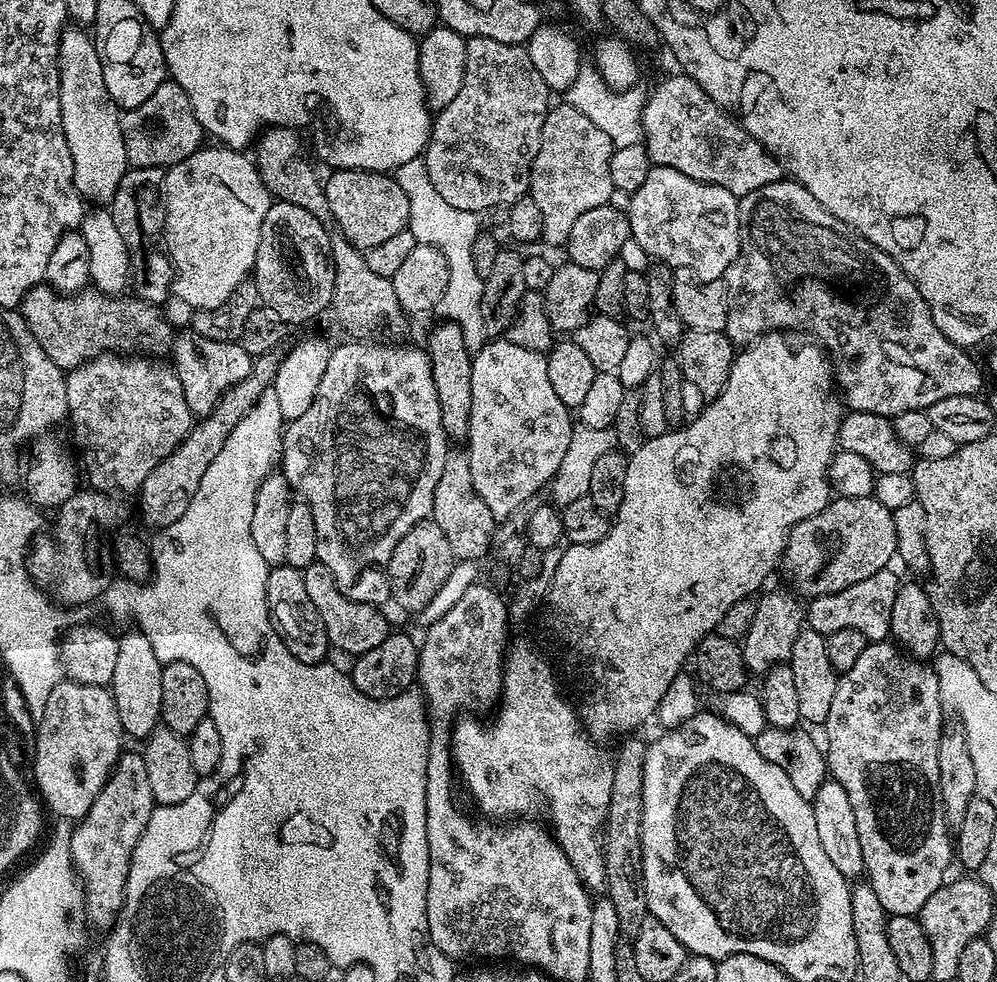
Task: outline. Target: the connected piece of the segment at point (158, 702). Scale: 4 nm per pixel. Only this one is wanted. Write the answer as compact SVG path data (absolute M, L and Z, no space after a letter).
M139 630L132 631L125 636L121 635L118 639L118 659L110 691L118 706L118 718L124 727L125 737L132 739L133 736L137 742L143 742L161 723L164 665L154 654L154 646L150 646L150 638L146 638L146 634Z

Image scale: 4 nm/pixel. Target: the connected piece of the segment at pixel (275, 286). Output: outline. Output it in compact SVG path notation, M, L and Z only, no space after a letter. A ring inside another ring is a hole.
M276 200L270 206L270 210L266 210L266 222L262 222L262 234L260 235L260 241L258 242L254 279L258 286L261 305L270 310L275 310L278 314L278 318L282 318L285 324L289 326L304 324L307 320L312 320L315 316L322 315L324 311L327 313L332 303L332 295L334 294L334 270L332 269L332 258L330 255L330 232L327 232L324 227L326 227L325 221L314 218L314 214L310 214L310 210L302 210L302 206L294 206L294 202Z

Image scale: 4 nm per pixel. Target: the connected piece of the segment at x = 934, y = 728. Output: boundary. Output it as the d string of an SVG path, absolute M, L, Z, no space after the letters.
M878 640L869 642L866 650L862 650L860 657L854 661L854 666L850 666L850 670L846 670L837 679L830 714L826 714L826 722L822 726L822 732L824 732L822 744L826 749L827 771L831 779L842 782L842 787L846 789L846 795L850 798L850 807L854 809L854 822L858 826L858 842L862 842L866 882L874 890L874 894L878 894L878 902L882 902L888 916L916 916L922 910L922 906L926 906L926 898L930 898L930 894L934 894L934 890L938 890L941 884L945 883L949 875L947 874L948 863L953 863L954 860L954 846L944 817L942 794L938 790L938 742L940 733L946 727L944 719L946 719L946 713L940 704L935 667L909 656L895 643Z

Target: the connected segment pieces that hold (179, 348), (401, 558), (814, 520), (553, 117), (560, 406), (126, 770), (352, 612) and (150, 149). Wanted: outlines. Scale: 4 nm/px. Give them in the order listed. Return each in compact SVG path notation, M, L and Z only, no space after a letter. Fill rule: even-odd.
M191 330L177 331L172 342L170 360L178 382L182 382L182 394L186 394L186 406L190 406L193 417L203 418L210 415L226 390L230 390L238 382L242 382L246 374L250 374L253 359L235 340L214 342Z
M431 518L416 523L399 540L388 563L390 598L393 605L396 604L406 612L420 614L440 590L455 563L450 542L447 541L446 534L439 529L438 524Z
M872 494L866 497L837 495L829 499L828 505L818 514L792 527L788 535L788 544L784 548L782 568L792 572L791 591L797 597L811 598L846 590L846 586L854 586L854 582L862 582L865 578L870 578L870 574L878 574L878 570L889 567L893 563L891 560L896 559L896 535L892 509L882 506L882 502L878 502Z
M565 102L559 104L549 107L546 114L542 146L538 146L538 158L532 163L528 190L542 213L543 243L564 246L579 216L613 199L610 160L614 147L605 131L598 130L581 111Z
M492 338L472 357L472 377L470 378L470 430L466 441L466 451L470 462L470 474L474 477L474 490L478 490L478 498L490 506L490 514L498 522L504 522L507 516L512 516L540 487L551 485L556 477L558 466L562 466L562 457L572 445L572 429L574 427L573 413L561 402L558 394L550 387L550 378L546 375L547 355L534 350L526 350L526 346L514 346L506 338Z
M121 751L98 798L94 798L94 806L90 806L84 819L73 827L70 838L72 864L84 886L83 903L86 905L87 919L89 916L104 929L120 915L132 855L146 830L146 822L150 822L150 814L158 806L150 790L150 774L146 774L143 755L139 751L128 751Z
M311 564L309 568L303 569L303 573L306 594L310 597L310 602L314 602L318 614L322 614L322 626L326 626L328 642L333 649L341 648L342 651L349 652L349 657L355 658L366 654L366 650L374 650L374 646L380 645L390 635L388 620L380 613L383 611L375 604L363 604L346 598L324 564Z
M171 78L165 79L164 83L158 86L158 90L154 90L154 94L150 94L150 98L146 98L146 102L142 102L142 106L127 109L121 115L120 122L126 158L133 168L167 169L173 164L182 162L190 154L197 152L206 140L206 133L200 124L200 119L190 106L190 98L186 98L182 86L178 86Z

